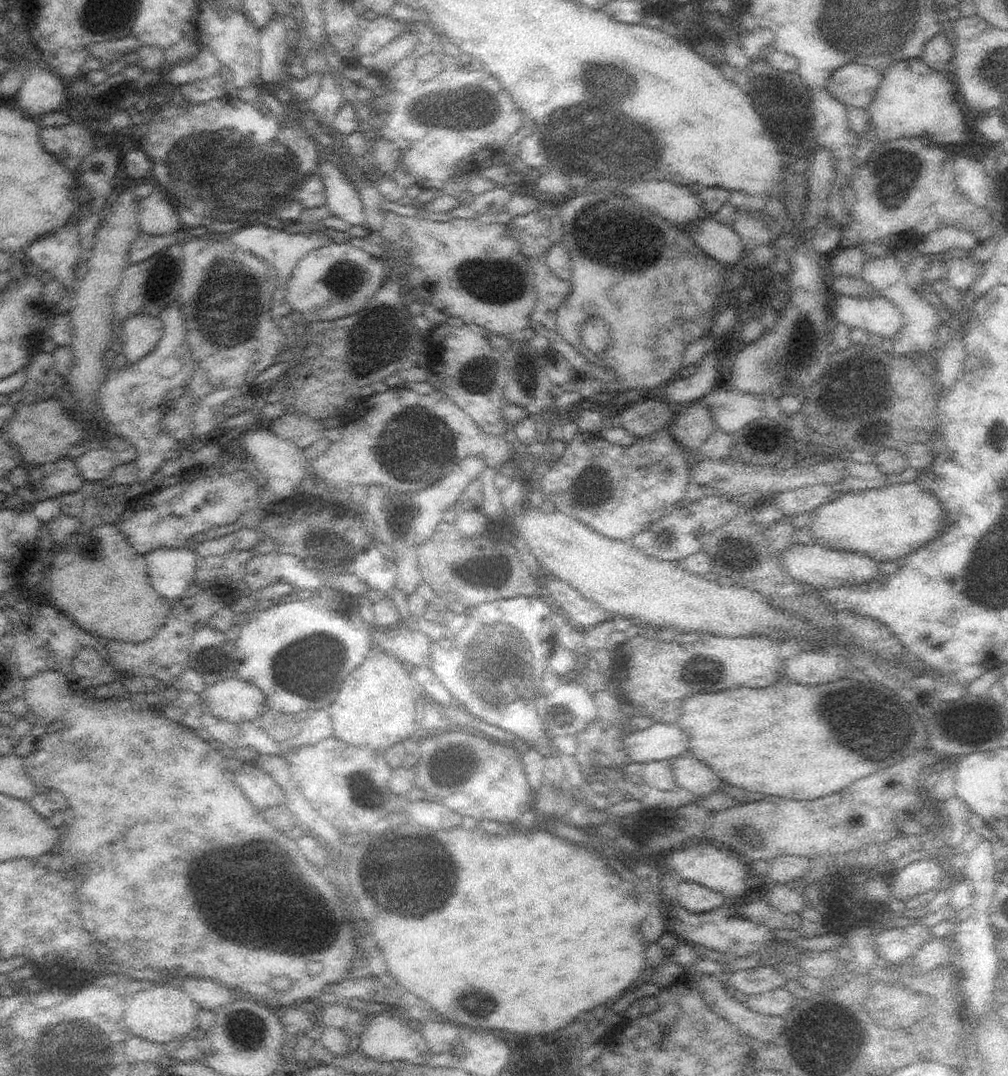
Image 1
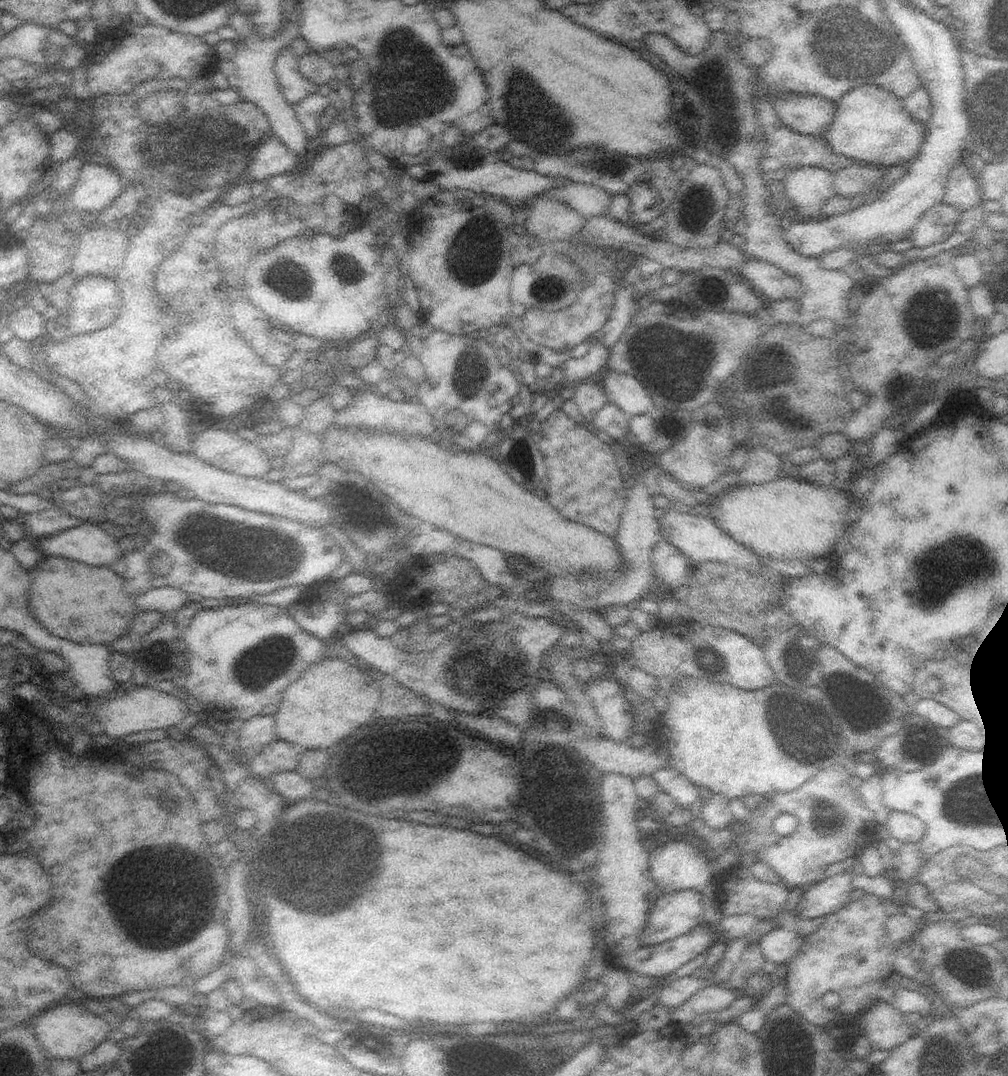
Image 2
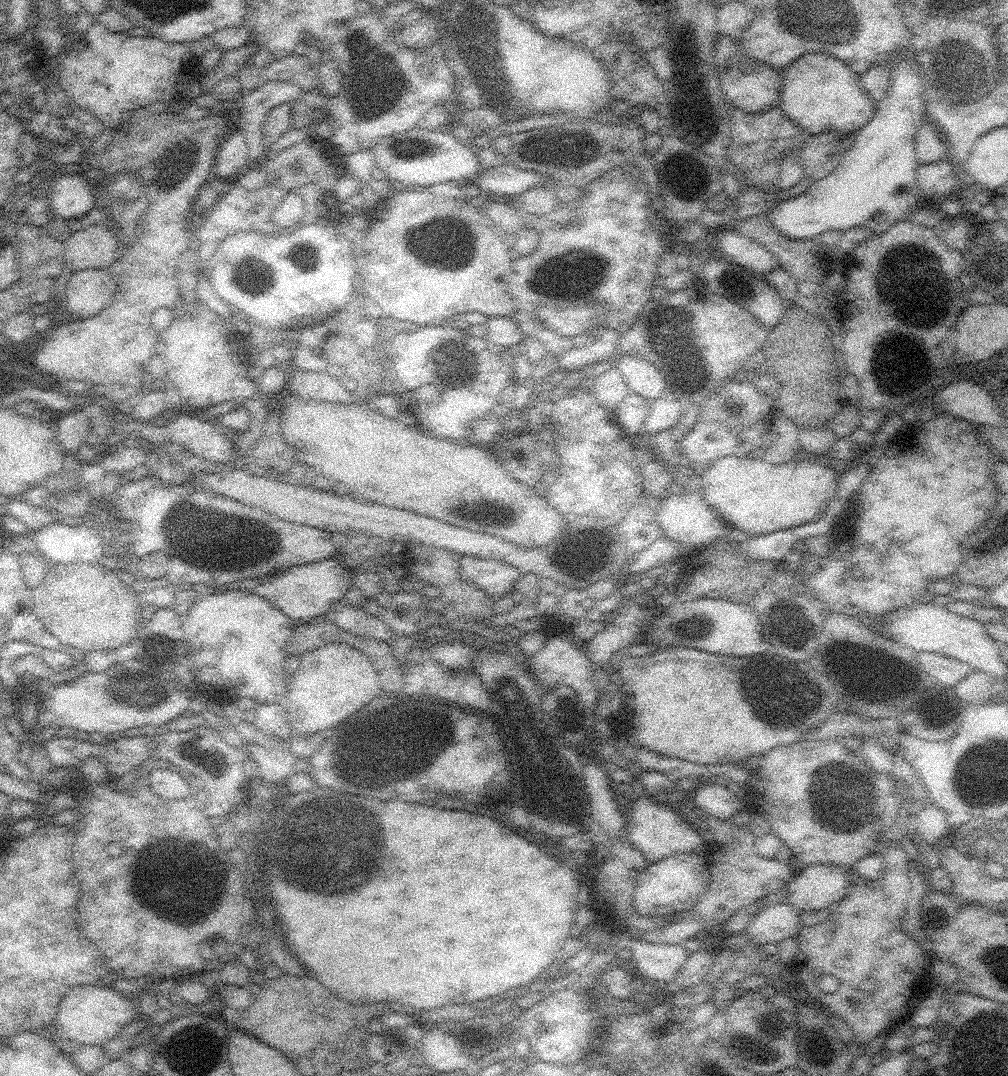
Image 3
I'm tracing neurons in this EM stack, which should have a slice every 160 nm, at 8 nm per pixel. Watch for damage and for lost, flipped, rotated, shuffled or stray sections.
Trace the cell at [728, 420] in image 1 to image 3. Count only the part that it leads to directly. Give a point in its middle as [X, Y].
[643, 378]

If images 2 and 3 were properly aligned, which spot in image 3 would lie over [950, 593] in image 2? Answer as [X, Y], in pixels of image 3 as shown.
[944, 548]

